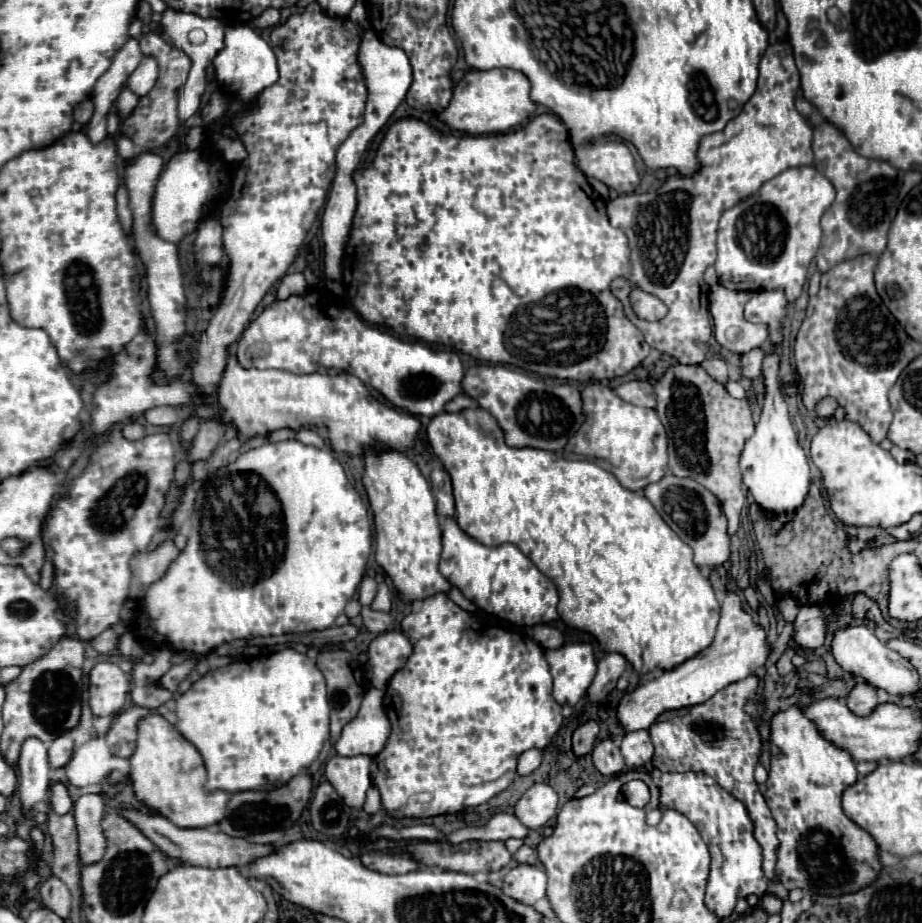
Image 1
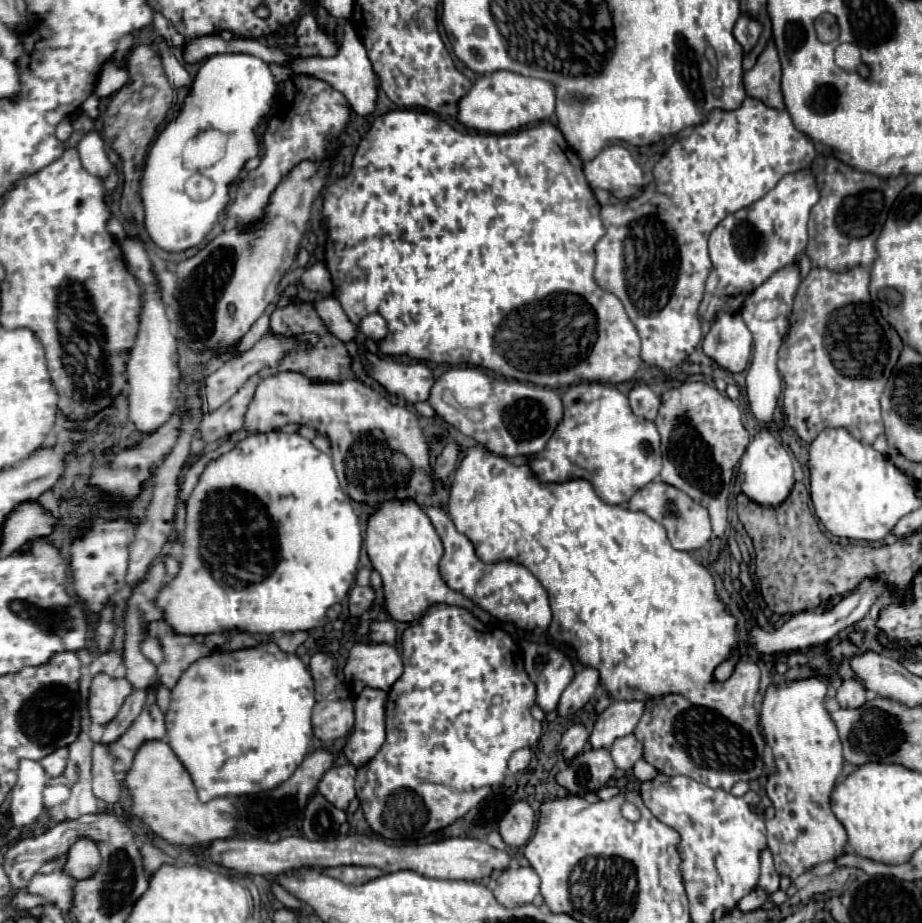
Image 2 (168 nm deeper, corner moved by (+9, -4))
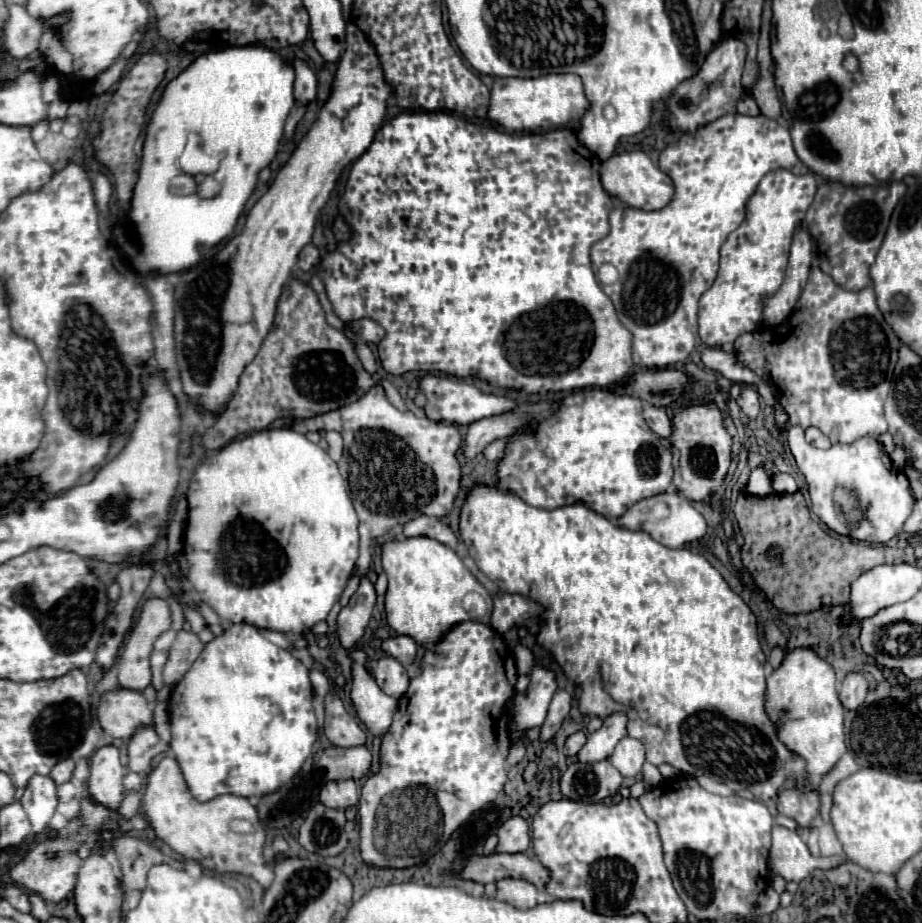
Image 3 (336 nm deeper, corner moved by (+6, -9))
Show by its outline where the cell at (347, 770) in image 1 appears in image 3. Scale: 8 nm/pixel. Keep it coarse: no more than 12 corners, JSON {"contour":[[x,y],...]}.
{"contour":[[353,780],[327,782],[321,802],[345,810],[359,802]]}

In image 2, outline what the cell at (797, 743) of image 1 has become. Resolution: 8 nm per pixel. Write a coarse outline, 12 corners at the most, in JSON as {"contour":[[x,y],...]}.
{"contour":[[822,677],[770,685],[764,811],[790,879],[844,853],[844,757]]}

